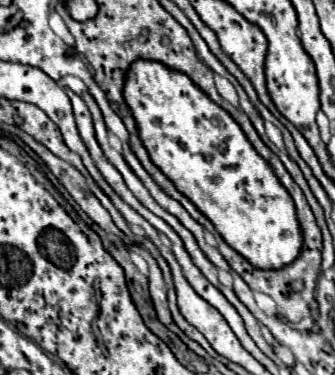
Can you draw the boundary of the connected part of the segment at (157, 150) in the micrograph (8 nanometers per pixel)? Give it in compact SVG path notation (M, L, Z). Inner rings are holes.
M136 61L126 73L124 97L130 105L140 129L140 139L150 159L172 179L176 189L184 193L218 229L224 241L246 257L258 269L280 269L292 263L302 249L302 231L290 193L280 185L270 165L252 149L244 131L236 121L220 109L200 87L184 73L172 71L156 61Z

